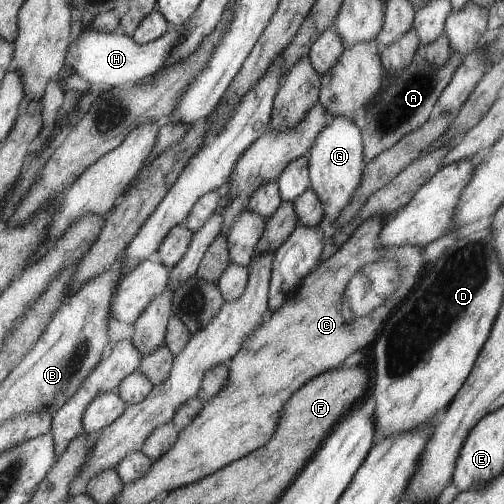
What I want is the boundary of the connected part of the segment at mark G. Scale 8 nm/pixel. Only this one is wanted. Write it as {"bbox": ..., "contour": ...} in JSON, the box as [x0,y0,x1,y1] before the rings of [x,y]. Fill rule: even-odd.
{"bbox":[308,115,364,224],"contour":[[[337,115],[331,124],[317,136],[311,151],[308,153],[311,187],[324,202],[326,218],[331,224],[339,214],[352,202],[364,176],[364,137],[362,130],[348,117]]]}

